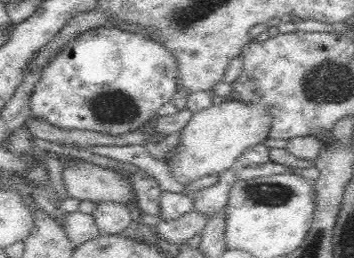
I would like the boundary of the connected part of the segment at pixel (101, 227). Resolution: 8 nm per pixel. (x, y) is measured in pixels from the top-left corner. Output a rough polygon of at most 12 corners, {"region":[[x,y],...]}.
{"region":[[101,202],[92,212],[100,234],[122,234],[133,222],[127,205]]}

